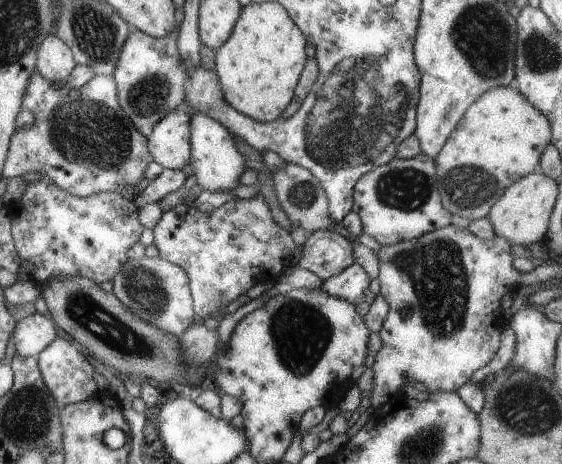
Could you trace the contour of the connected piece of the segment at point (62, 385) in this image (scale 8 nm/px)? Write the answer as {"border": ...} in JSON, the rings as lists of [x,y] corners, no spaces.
{"border":[[[57,337],[37,355],[42,377],[48,384],[51,396],[55,398],[59,408],[64,409],[68,404],[87,400],[98,390],[94,376],[99,372],[81,351],[81,347],[74,341]]]}

